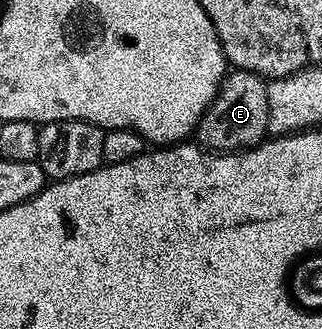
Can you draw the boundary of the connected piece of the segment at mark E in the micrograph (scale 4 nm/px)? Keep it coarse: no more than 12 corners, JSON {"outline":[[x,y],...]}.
{"outline":[[232,69],[199,118],[198,145],[249,150],[268,137],[267,82]]}

